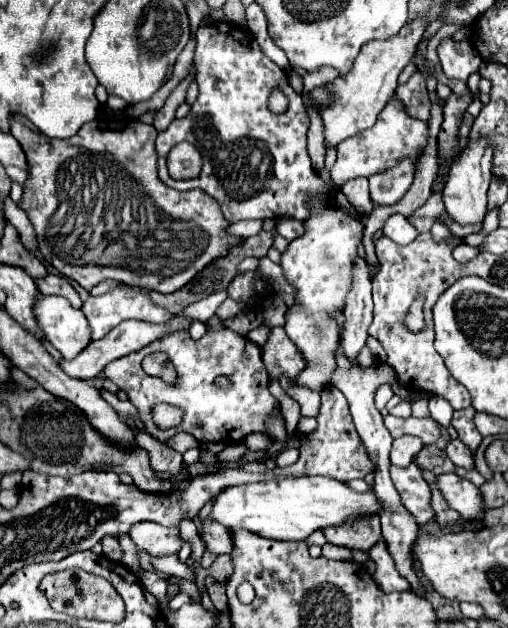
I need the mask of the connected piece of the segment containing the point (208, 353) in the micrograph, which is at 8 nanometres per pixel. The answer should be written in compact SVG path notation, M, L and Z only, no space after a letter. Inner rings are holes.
M221 329L221 331L207 331L199 341L193 341L189 337L187 331L179 331L179 333L173 333L173 335L167 335L165 339L159 339L159 341L153 341L151 345L147 345L145 349L141 351L135 351L127 357L121 357L119 361L113 361L109 363L105 369L103 369L105 377L111 379L121 391L127 393L129 401L137 407L139 411L139 417L141 421L145 423L147 427L147 433L157 437L159 441L167 441L171 439L175 433L179 431L185 431L185 433L191 433L199 443L241 443L241 439L245 439L249 433L263 433L267 435L267 419L269 417L281 417L281 411L279 411L279 401L269 393L269 373L263 365L263 359L261 359L261 347L255 345L253 341L249 341L247 337L241 337L229 329ZM155 351L165 351L171 355L171 361L177 369L177 385L167 385L163 383L161 379L157 377L149 377L143 369L141 369L141 361L155 353ZM217 377L229 377L231 381L231 387L229 389L221 389L215 379ZM157 403L167 403L167 405L173 405L177 409L183 411L183 421L177 425L177 427L171 427L171 429L159 429L153 421L153 407Z

